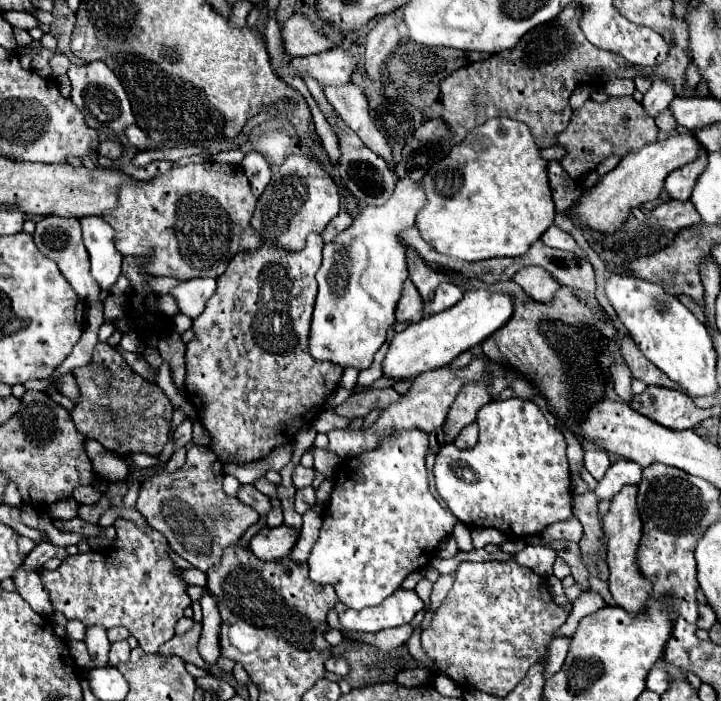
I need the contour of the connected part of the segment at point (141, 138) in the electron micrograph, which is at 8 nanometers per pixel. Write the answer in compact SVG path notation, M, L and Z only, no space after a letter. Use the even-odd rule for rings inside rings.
M130 125L130 127L126 127L124 135L128 137L130 145L134 145L134 147L138 147L138 149L142 149L142 151L146 149L146 145L148 145L148 137L144 135L144 131L142 131L138 125Z

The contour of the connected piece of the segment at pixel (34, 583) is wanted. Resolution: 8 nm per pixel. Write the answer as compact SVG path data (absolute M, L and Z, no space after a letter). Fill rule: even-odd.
M20 565L20 567L16 567L12 579L14 579L16 591L30 603L30 607L34 611L38 611L44 617L52 617L54 607L52 607L52 601L50 601L50 593L44 587L44 583L40 581L38 571L24 571L22 565Z

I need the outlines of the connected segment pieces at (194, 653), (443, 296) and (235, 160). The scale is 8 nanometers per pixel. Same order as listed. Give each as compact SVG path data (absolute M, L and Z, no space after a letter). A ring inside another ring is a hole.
M194 623L190 631L186 631L184 635L174 635L168 643L164 643L160 647L160 655L176 655L180 657L182 661L186 663L194 663L196 667L204 669L210 673L210 665L200 657L198 653L198 639L200 639L200 633L202 633L202 623Z
M440 283L440 287L436 289L436 295L434 295L434 301L430 301L426 305L426 313L440 313L440 311L446 311L450 307L454 307L460 299L462 299L462 289L452 285L452 283Z
M240 149L216 153L216 155L210 157L210 161L216 161L216 163L230 163L230 165L238 165L242 159L244 159L244 151L240 151Z

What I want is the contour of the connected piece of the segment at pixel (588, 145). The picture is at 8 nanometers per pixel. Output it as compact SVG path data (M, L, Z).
M610 97L602 103L588 99L580 109L572 113L568 127L558 133L556 145L566 149L566 155L560 159L562 169L574 179L580 181L584 175L594 171L600 161L610 155L624 157L634 149L644 147L658 139L658 127L654 117L650 117L644 107L634 97Z

